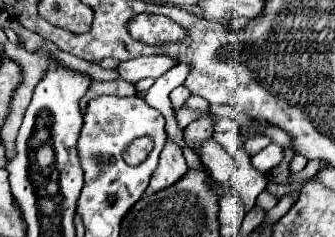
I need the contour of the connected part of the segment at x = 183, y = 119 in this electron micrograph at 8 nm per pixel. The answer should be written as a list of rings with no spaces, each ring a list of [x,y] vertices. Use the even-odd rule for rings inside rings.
[[[180,108],[180,110],[176,112],[176,122],[178,122],[178,126],[180,126],[180,128],[184,128],[184,126],[188,126],[192,120],[196,120],[196,118],[200,118],[200,116],[202,116],[202,112],[200,112],[200,110]]]

